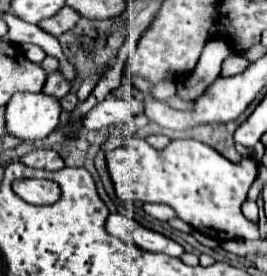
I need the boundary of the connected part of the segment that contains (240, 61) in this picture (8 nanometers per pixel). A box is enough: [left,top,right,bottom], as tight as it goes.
[221,55,251,76]

